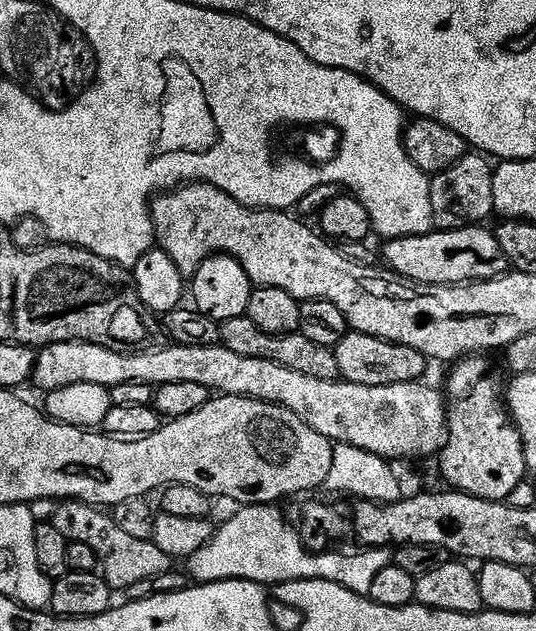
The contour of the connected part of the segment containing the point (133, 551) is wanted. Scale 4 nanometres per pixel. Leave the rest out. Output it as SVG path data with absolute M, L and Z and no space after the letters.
M63 500L55 507L53 523L60 535L67 537L70 542L88 543L92 551L96 551L96 559L100 566L102 577L111 590L124 591L135 583L144 583L144 579L152 579L156 575L171 572L172 558L164 555L154 540L145 541L128 535L121 527L116 527L113 516L103 511L99 506L89 505L87 501Z

